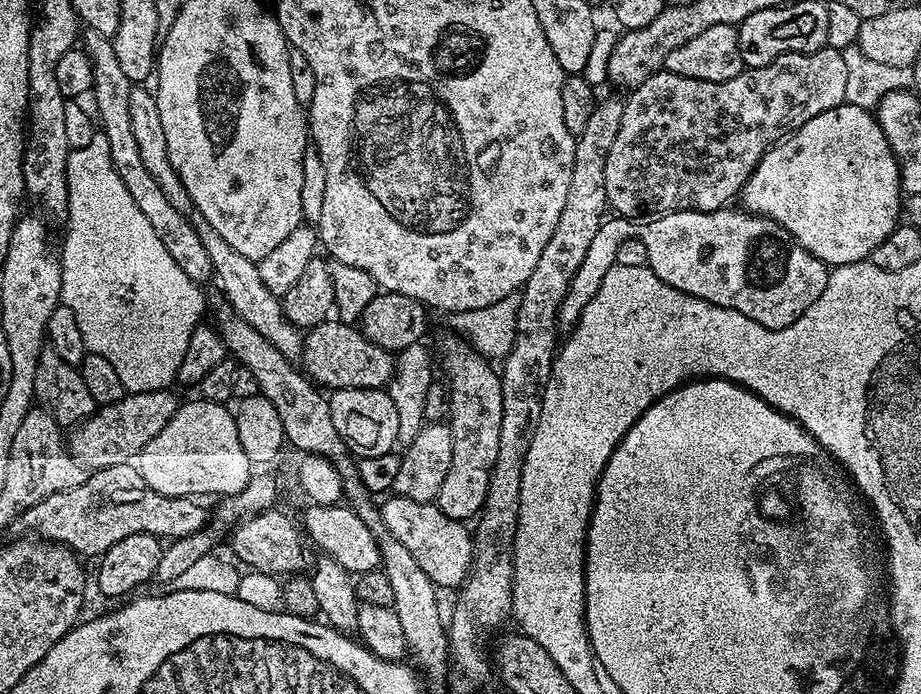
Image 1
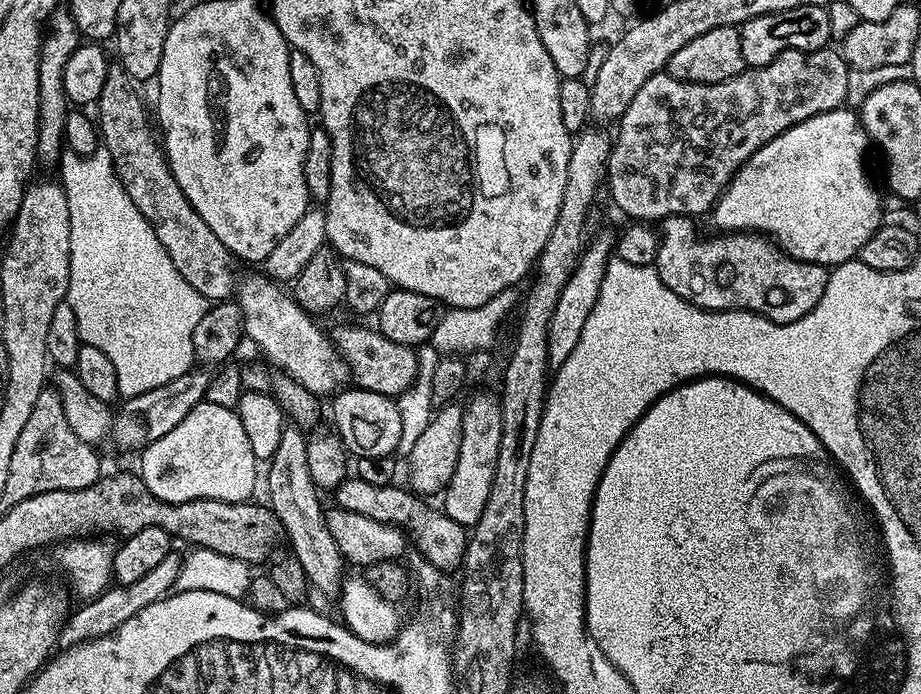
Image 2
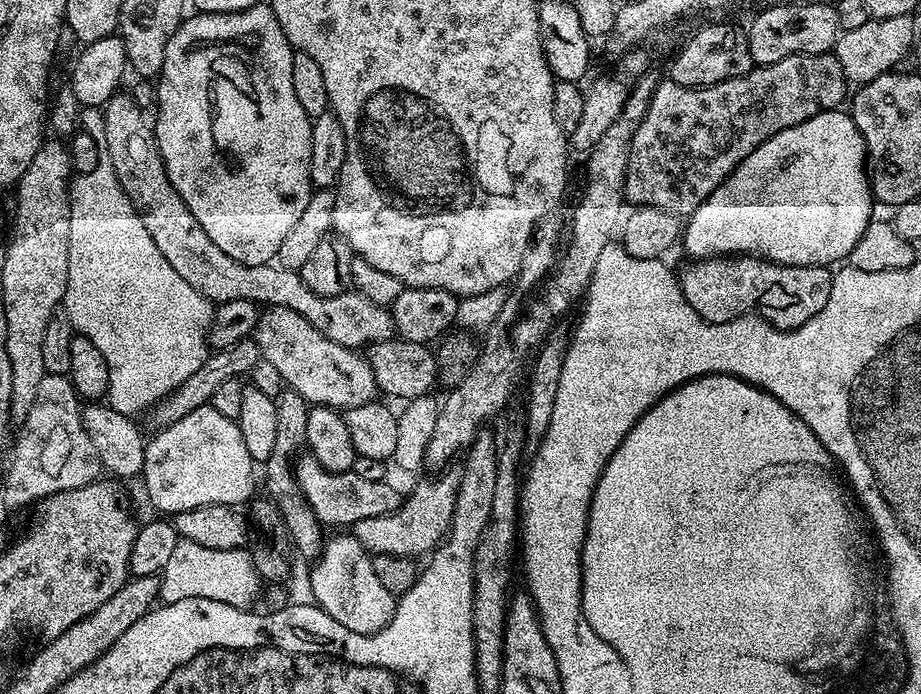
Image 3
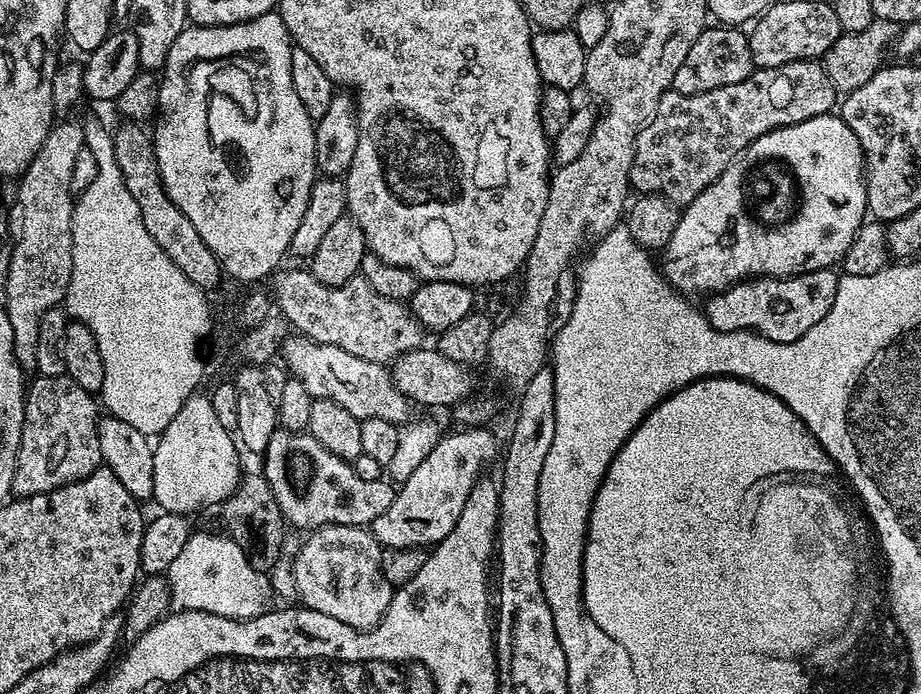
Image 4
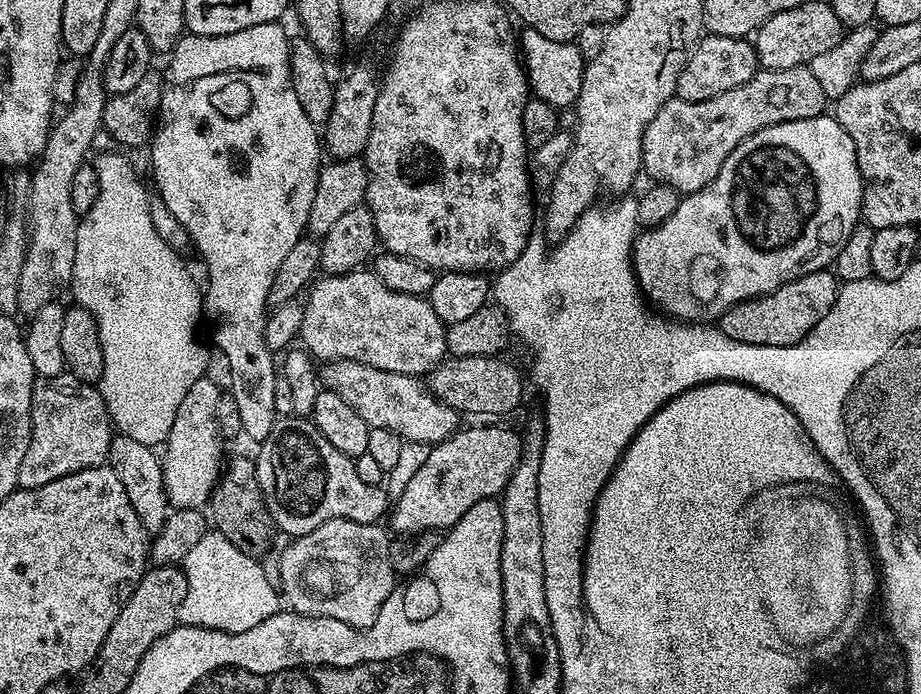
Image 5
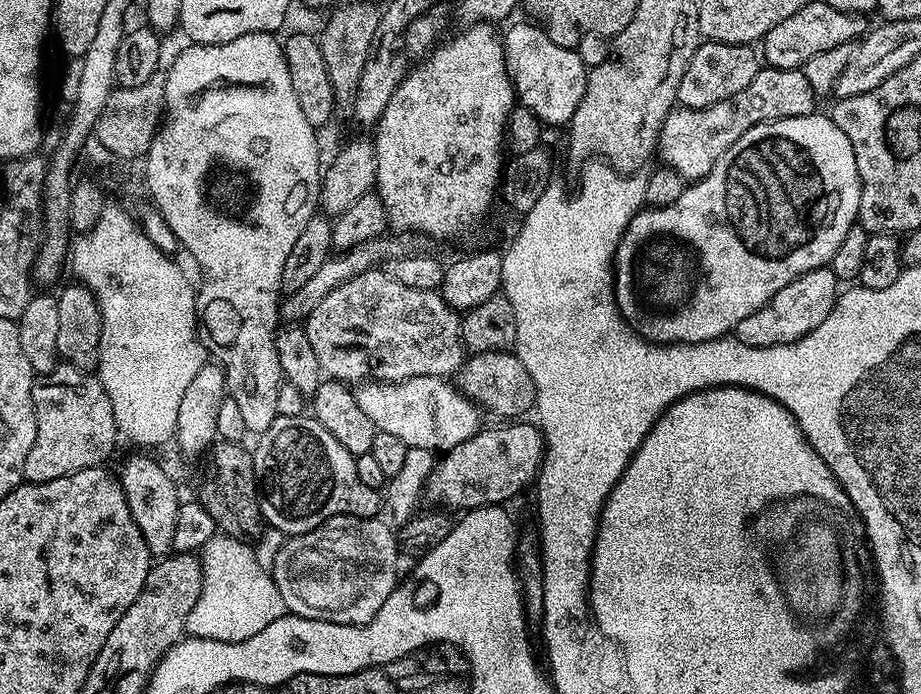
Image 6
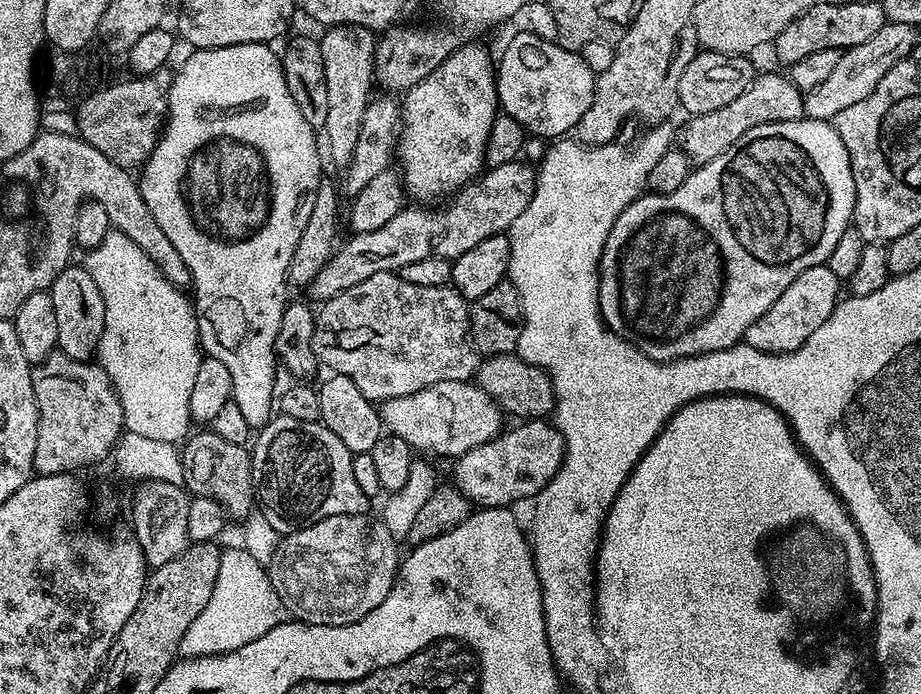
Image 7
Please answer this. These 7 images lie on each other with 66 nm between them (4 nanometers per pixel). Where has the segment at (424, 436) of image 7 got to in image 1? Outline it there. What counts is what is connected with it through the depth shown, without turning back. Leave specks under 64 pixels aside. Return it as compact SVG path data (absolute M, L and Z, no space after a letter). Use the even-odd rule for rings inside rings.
M196 214L191 217L191 221L198 230L198 238L202 238L202 246L206 246L206 254L210 254L214 278L220 282L235 315L250 322L250 326L254 326L254 330L258 330L258 334L262 334L262 338L266 338L266 342L273 344L283 356L299 357L304 351L305 337L301 329L284 319L281 297L266 288L266 282L262 282L262 277L258 274L257 261L238 254L238 250L234 250L234 246L230 246L230 242L226 242L226 238L222 238L222 234L218 234L218 230L206 222L206 218Z

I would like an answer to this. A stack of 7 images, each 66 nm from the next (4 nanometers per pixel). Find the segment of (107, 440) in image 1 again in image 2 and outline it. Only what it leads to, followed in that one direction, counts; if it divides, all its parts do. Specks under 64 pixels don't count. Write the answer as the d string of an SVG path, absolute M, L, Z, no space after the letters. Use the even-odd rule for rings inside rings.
M193 370L182 374L182 378L174 378L174 382L166 382L166 386L154 386L154 390L146 390L146 394L127 397L112 421L111 439L117 440L124 448L143 450L158 442L158 438L170 434L170 430L174 430L174 426L178 426L178 422L182 422L182 418L186 418L186 414L190 414L194 406L205 403L204 395L213 373L208 370L200 371L204 372Z

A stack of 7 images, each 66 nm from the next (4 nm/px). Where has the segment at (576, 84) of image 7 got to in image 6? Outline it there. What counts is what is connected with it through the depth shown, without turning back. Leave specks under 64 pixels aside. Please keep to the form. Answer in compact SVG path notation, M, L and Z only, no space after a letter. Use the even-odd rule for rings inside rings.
M509 23L509 28L502 32L506 70L512 79L512 89L516 92L519 107L538 117L541 125L567 125L574 110L578 110L578 102L582 102L582 94L586 94L589 69L579 58L576 48L550 42L539 23L527 23Z

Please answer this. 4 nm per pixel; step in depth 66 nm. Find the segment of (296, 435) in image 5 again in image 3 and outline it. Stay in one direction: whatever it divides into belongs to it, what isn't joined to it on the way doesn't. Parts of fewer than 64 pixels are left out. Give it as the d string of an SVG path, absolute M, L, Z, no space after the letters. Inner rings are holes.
M311 454L301 455L295 461L294 467L298 486L302 490L306 502L314 510L314 514L320 519L321 525L345 524L345 526L351 526L357 524L362 518L381 516L398 510L402 503L402 492L399 492L394 485L388 484L387 479L358 478L358 474L354 471L331 472L323 468Z

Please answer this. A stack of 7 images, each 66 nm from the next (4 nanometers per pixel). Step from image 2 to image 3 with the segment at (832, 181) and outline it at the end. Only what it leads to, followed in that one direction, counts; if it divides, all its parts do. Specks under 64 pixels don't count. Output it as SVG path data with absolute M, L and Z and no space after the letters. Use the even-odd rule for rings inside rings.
M833 110L831 112L823 112L806 122L802 122L798 126L790 126L790 130L782 130L778 134L774 134L769 140L762 142L762 146L758 146L758 150L751 152L720 183L718 190L714 190L714 194L710 194L710 198L706 198L706 202L702 202L702 206L698 206L698 210L694 210L691 216L687 217L686 223L682 228L682 248L684 244L685 250L692 255L691 259L693 261L711 260L713 256L743 254L745 256L759 256L760 259L770 260L774 264L832 266L835 265L835 260L843 261L849 256L854 250L858 238L862 238L866 226L874 219L872 204L874 205L874 197L870 187L870 172L866 167L864 139L858 130L858 126L854 126L851 115L847 111Z

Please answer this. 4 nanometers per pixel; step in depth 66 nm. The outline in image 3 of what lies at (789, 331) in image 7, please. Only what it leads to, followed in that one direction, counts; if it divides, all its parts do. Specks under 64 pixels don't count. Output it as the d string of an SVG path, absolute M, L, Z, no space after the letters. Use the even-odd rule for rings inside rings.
M743 254L713 256L711 260L698 260L689 265L684 273L679 273L678 283L686 302L698 310L703 320L721 324L739 316L754 315L781 330L802 327L826 306L834 275L828 266L774 264L759 256Z

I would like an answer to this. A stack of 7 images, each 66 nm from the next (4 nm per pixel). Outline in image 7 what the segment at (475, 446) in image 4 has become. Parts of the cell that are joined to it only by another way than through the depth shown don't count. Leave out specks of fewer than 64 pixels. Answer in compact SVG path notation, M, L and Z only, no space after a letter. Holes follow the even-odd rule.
M525 419L516 425L517 428L509 427L501 431L500 435L490 442L482 442L482 446L476 446L455 461L454 486L473 505L480 508L507 508L516 506L519 500L531 501L550 482L550 478L558 474L564 461L564 439L557 431L555 423L547 419Z

